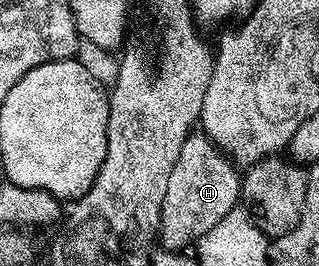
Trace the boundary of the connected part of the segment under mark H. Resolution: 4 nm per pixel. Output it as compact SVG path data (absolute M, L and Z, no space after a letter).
M194 132L183 143L175 167L171 167L171 179L167 179L167 195L163 195L161 208L162 228L168 229L175 217L177 240L190 241L190 243L200 241L203 235L207 235L207 231L211 231L211 227L215 227L215 223L219 223L219 219L223 219L223 215L227 215L227 211L238 208L241 201L241 178L242 174L229 154L223 152L204 132Z

